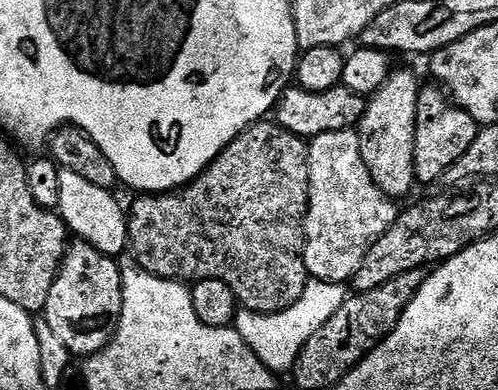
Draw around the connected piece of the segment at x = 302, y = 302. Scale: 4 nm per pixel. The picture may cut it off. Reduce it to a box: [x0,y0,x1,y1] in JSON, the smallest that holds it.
[233,279,349,374]

